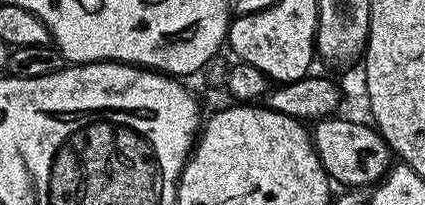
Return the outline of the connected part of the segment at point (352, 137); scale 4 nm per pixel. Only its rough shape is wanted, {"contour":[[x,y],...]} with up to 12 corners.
{"contour":[[327,116],[316,152],[335,183],[373,187],[391,169],[373,125]]}

